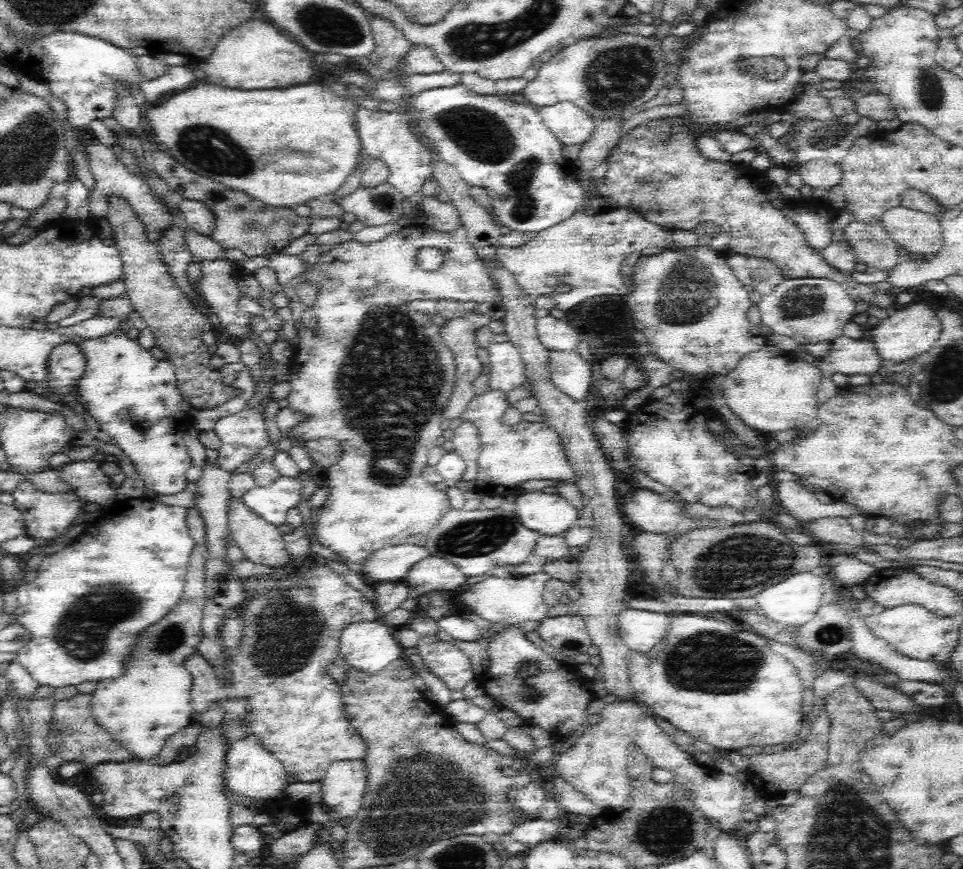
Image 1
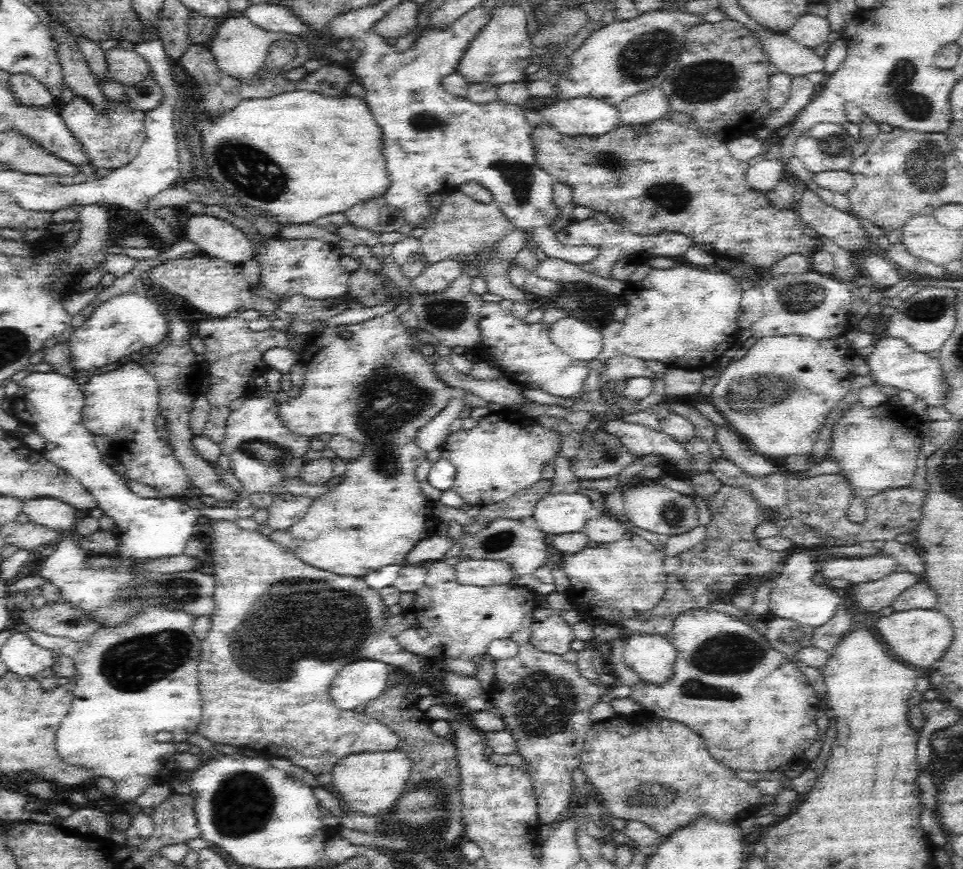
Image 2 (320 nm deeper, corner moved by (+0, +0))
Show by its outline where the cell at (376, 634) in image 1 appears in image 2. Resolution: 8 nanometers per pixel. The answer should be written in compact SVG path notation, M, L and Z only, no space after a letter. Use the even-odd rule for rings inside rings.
M358 659L348 663L332 679L329 686L330 699L344 711L366 707L386 691L391 671L386 663L374 659Z

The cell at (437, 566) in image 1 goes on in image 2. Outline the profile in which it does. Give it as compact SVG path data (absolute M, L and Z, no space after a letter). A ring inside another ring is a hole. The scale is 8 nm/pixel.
M464 559L456 567L458 583L476 586L513 585L518 575L504 560Z

